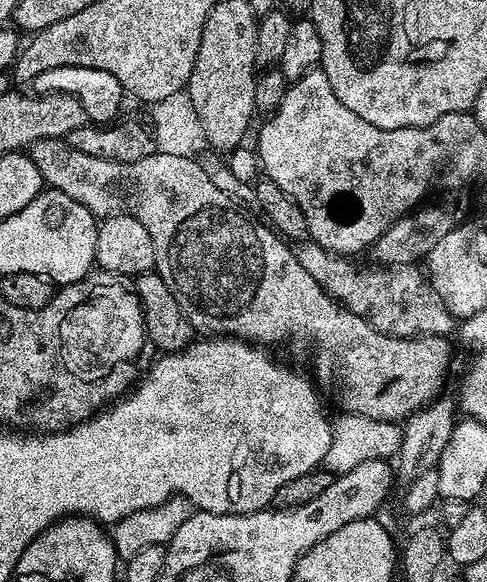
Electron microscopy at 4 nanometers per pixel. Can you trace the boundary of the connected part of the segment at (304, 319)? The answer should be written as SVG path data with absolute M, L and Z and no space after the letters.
M40 139L28 148L28 155L33 158L35 165L41 174L42 184L46 188L54 191L67 193L75 201L79 201L88 209L94 217L108 217L111 215L126 214L135 217L151 233L151 241L155 245L155 270L159 277L167 284L167 289L171 289L171 297L179 301L183 313L191 321L194 332L204 333L209 337L232 337L243 339L254 345L269 345L265 343L281 343L284 339L289 339L292 335L298 335L301 339L313 343L313 367L321 374L320 382L322 384L330 383L337 390L337 403L341 406L340 410L345 413L371 417L372 419L383 419L388 423L397 423L409 418L415 414L420 407L426 403L433 402L442 394L441 386L445 383L445 374L449 371L449 343L446 336L419 336L417 338L405 338L403 336L391 336L379 329L372 327L363 317L349 312L341 306L336 300L325 292L318 285L311 274L296 259L294 248L272 226L266 225L260 218L254 217L245 207L241 206L235 198L229 196L215 186L207 179L200 165L197 164L196 158L187 156L167 156L160 153L154 153L143 157L134 163L120 163L119 161L107 161L99 157L87 157L87 153L79 153L75 148L69 146L65 139Z

